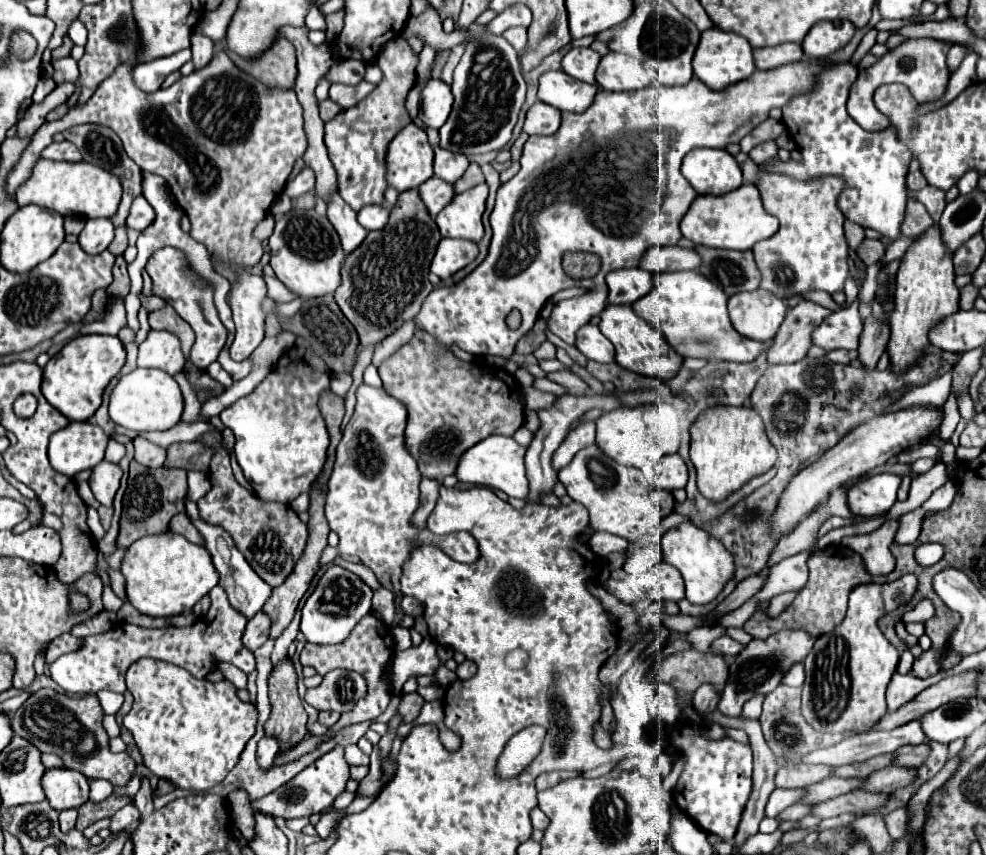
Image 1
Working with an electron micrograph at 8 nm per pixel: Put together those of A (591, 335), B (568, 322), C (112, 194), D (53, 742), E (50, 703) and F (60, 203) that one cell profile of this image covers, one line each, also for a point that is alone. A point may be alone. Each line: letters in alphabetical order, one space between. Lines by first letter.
A
B
C F
D E

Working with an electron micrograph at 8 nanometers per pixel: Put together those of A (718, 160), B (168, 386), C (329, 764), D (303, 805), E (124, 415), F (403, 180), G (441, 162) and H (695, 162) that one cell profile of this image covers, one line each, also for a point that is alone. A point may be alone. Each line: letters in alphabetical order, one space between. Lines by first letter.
A H
B E
C D
F
G

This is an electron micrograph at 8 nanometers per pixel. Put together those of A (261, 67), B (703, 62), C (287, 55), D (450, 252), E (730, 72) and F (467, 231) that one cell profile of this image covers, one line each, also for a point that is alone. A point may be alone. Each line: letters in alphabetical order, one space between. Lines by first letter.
A C
B E
D
F

